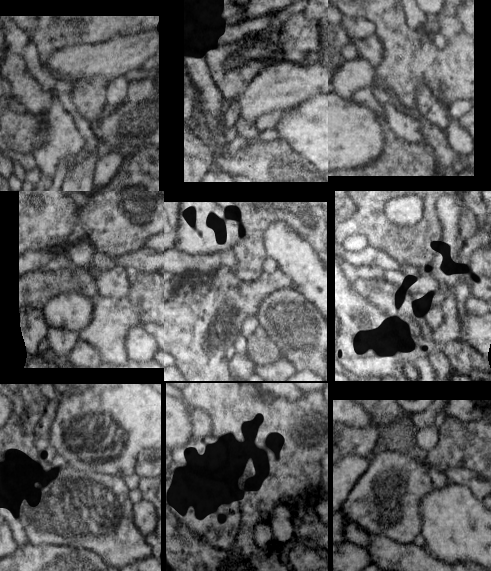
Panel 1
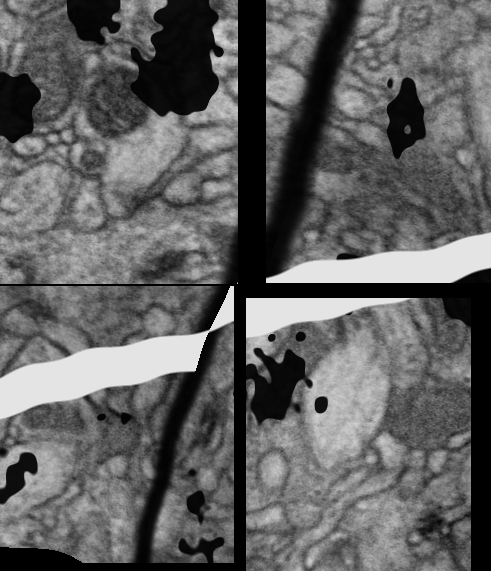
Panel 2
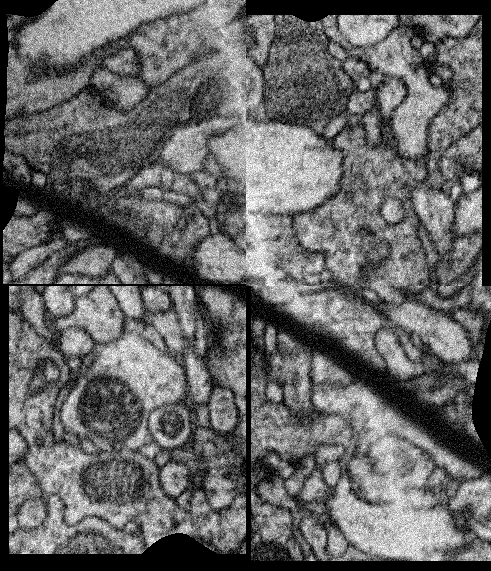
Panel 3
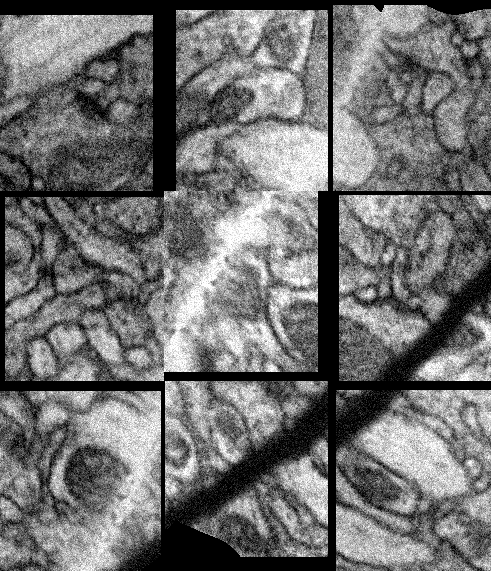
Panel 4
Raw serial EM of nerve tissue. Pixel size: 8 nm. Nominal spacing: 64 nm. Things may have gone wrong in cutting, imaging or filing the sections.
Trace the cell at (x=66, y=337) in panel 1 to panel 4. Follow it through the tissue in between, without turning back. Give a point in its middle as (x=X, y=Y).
(x=42, y=360)

